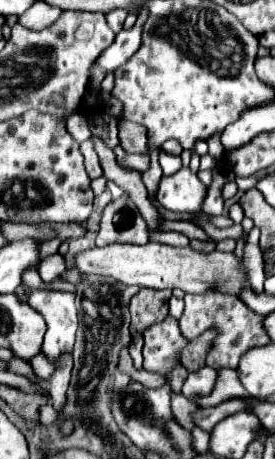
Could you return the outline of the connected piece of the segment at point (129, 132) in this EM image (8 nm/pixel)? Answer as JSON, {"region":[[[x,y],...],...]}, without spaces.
{"region":[[[130,121],[118,123],[120,145],[128,153],[148,153],[148,131],[144,125],[132,125]]]}

